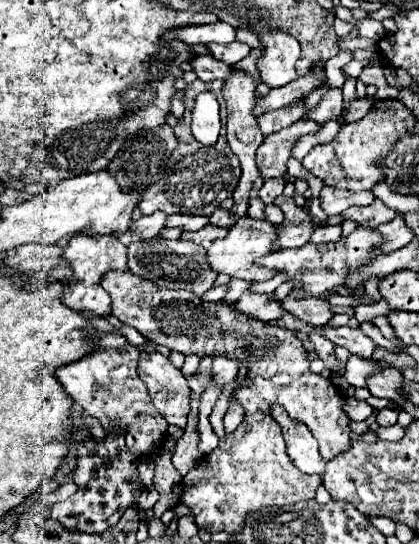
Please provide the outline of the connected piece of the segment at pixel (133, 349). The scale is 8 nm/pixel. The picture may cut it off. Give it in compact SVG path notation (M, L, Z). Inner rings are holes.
M132 344L122 348L98 348L72 364L64 364L54 376L64 392L88 414L98 418L106 430L110 430L110 422L128 428L126 444L136 456L150 456L164 442L168 422L154 408L144 382L136 374L138 358L140 348ZM94 384L100 384L100 390L94 390Z

